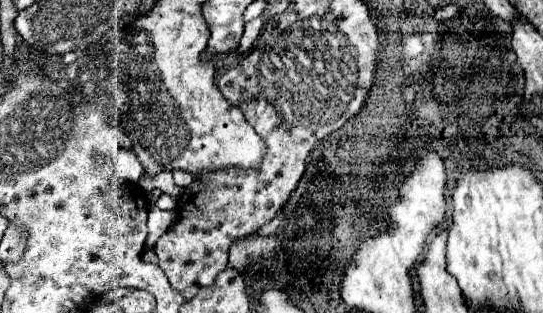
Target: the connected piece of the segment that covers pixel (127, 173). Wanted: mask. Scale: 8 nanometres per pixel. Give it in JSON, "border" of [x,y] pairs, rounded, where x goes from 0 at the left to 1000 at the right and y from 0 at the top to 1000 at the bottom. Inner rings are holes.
{"border":[[[228,482],[228,489],[225,489],[225,502],[210,521],[210,540],[214,540],[214,559],[217,559],[221,572],[228,572],[228,578],[247,578],[247,585],[254,585],[258,559],[265,553],[258,514],[254,514],[250,495],[239,489],[239,482]]]}

